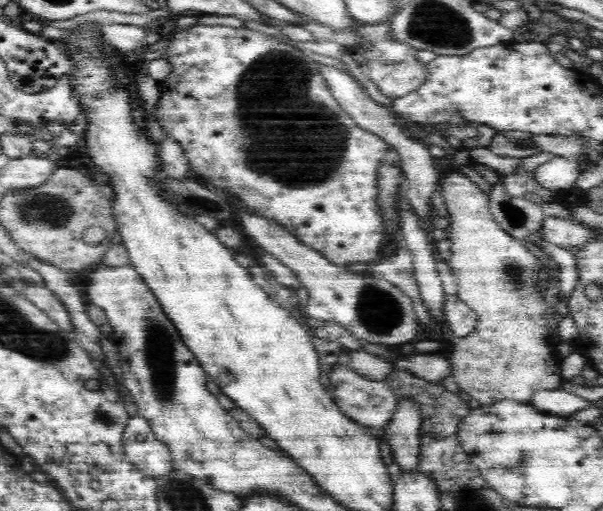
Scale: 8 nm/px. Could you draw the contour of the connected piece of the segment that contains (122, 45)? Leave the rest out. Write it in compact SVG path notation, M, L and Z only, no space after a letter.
M107 24L100 25L98 31L104 38L104 43L112 47L115 51L132 51L138 49L140 51L147 48L146 28L138 25L129 24Z

